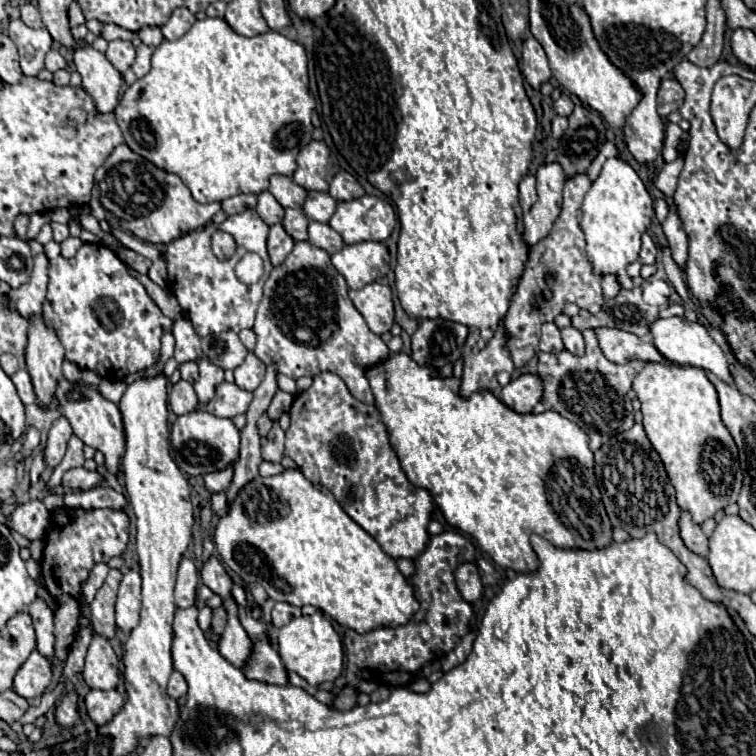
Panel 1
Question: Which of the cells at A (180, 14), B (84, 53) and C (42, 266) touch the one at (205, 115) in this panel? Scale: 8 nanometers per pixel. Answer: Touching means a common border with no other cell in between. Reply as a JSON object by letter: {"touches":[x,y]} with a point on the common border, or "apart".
{"A":{"touches":[183,34]},"B":{"touches":[118,98]},"C":"apart"}

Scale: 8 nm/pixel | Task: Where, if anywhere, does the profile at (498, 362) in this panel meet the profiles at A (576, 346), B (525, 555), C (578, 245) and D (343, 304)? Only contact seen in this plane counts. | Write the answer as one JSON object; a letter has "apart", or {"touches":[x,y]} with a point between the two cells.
{"A":"apart","B":{"touches":[474,392]},"C":{"touches":[507,346]},"D":"apart"}

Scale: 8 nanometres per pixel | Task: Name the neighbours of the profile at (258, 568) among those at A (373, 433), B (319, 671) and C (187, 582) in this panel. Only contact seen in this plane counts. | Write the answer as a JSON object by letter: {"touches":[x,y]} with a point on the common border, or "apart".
{"A":{"touches":[346,513]},"B":{"touches":[324,613]},"C":"apart"}

